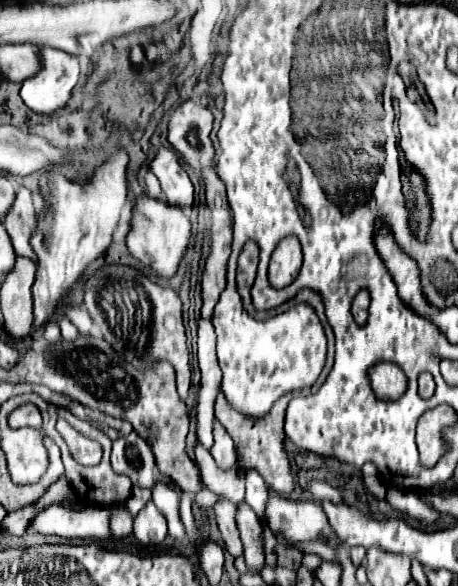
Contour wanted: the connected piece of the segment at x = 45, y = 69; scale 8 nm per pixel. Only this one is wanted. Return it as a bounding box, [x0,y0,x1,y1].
[20,47,80,115]

